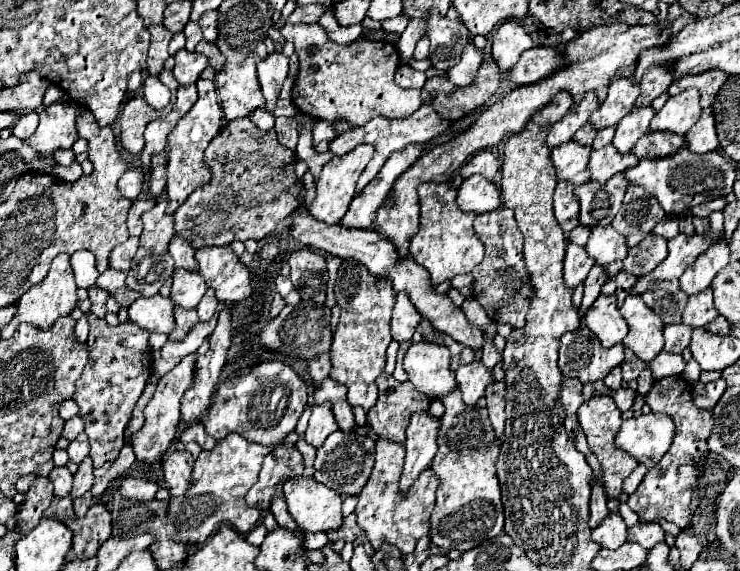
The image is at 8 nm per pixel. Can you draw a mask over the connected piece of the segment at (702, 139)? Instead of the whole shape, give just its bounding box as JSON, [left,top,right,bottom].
[685,108,719,154]

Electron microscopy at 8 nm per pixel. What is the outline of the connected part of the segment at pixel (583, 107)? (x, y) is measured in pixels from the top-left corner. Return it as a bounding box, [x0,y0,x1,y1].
[545,94,599,148]

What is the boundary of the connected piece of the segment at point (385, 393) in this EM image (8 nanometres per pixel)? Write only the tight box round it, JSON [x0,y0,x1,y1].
[367,372,429,444]

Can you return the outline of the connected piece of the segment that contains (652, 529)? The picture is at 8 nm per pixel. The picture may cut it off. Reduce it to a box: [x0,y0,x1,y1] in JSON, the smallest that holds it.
[629,522,665,550]

